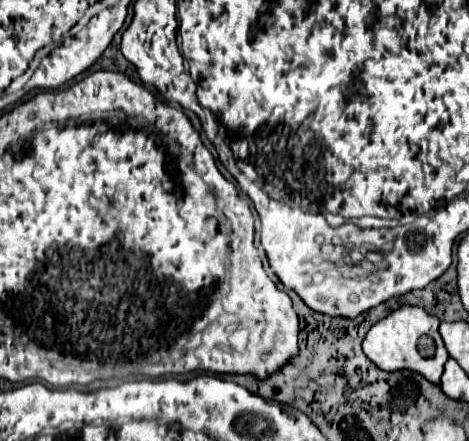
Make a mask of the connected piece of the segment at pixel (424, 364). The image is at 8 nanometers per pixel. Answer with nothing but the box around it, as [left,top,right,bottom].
[364,305,448,383]

